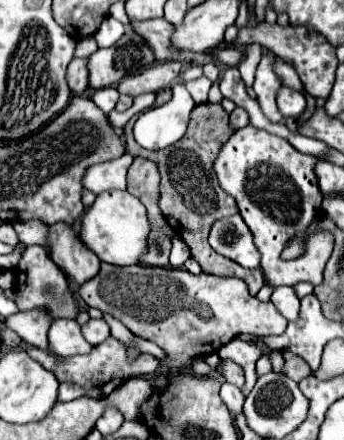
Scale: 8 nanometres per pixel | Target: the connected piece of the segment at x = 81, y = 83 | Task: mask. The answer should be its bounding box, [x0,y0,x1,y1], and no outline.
[68,58,88,94]

